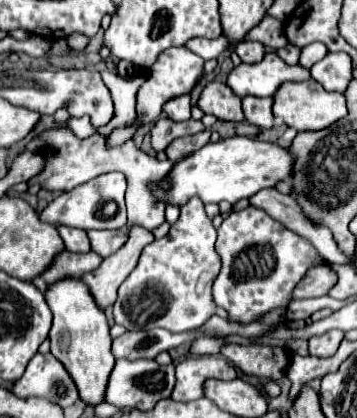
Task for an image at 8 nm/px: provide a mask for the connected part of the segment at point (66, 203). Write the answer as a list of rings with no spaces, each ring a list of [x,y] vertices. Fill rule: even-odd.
[[[112,171],[112,173],[104,173],[96,179],[90,179],[88,183],[82,183],[80,187],[74,187],[68,193],[58,195],[52,203],[48,203],[42,211],[40,211],[40,221],[50,223],[54,227],[66,225],[66,227],[76,227],[76,229],[118,229],[122,225],[126,225],[126,205],[124,205],[124,193],[126,193],[126,179],[120,171]],[[106,201],[114,201],[118,205],[118,211],[112,217],[102,217],[98,215],[100,207]]]

